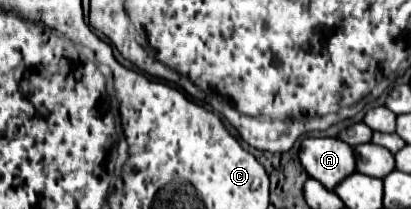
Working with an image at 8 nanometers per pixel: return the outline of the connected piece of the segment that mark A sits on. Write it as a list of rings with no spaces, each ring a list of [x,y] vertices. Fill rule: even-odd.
[[[305,138],[301,142],[299,158],[307,174],[319,180],[327,190],[355,172],[355,154],[339,138]]]

